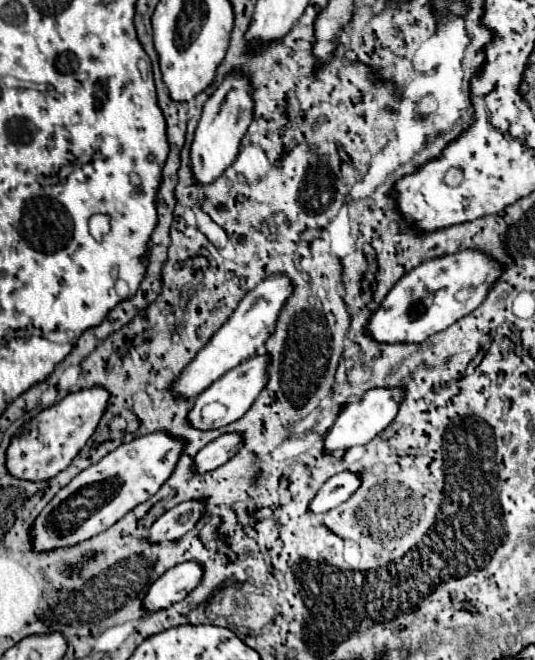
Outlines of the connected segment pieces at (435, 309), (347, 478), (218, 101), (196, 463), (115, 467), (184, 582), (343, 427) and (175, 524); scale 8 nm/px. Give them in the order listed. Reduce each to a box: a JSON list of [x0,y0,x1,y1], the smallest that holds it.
[[365,249,499,345],[309,473,359,515],[189,73,253,185],[193,433,243,473],[29,433,181,553],[141,561,201,611],[323,389,401,455],[147,501,203,545]]

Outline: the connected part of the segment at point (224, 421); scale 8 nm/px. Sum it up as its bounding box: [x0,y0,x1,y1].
[189,355,269,431]

